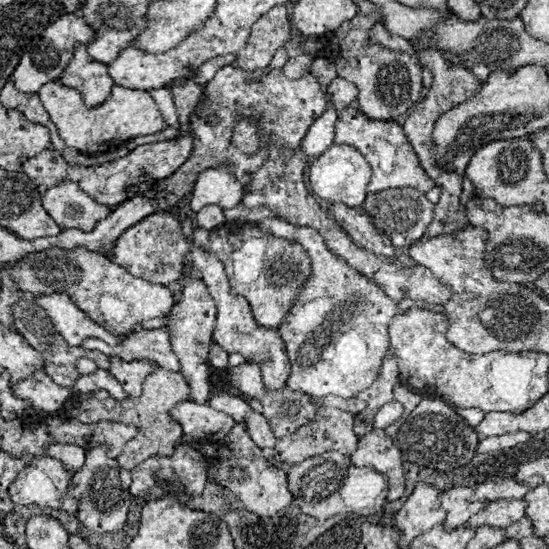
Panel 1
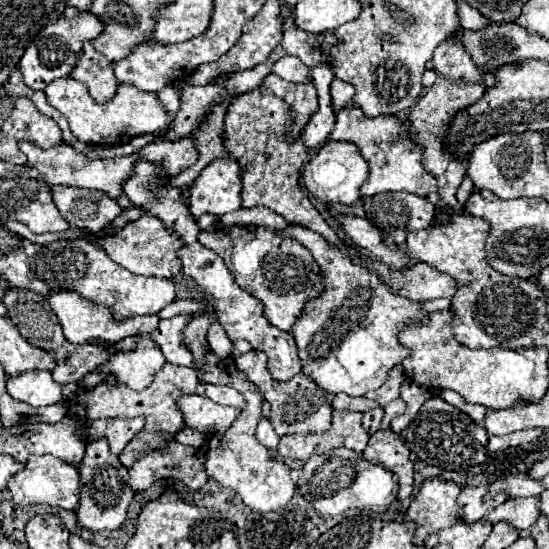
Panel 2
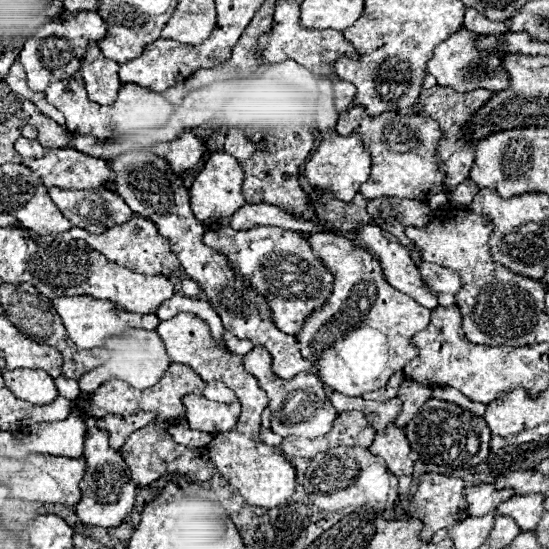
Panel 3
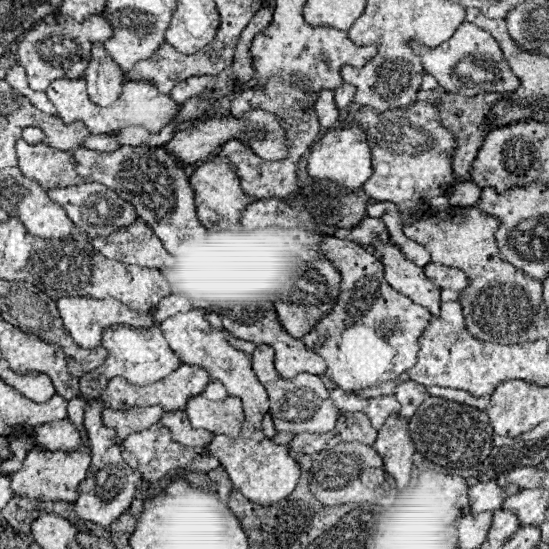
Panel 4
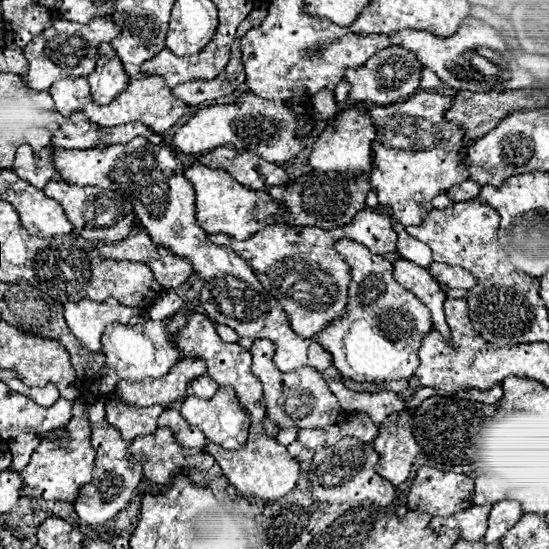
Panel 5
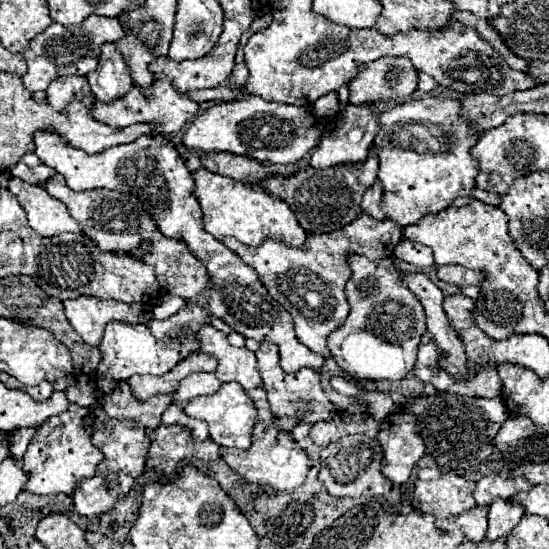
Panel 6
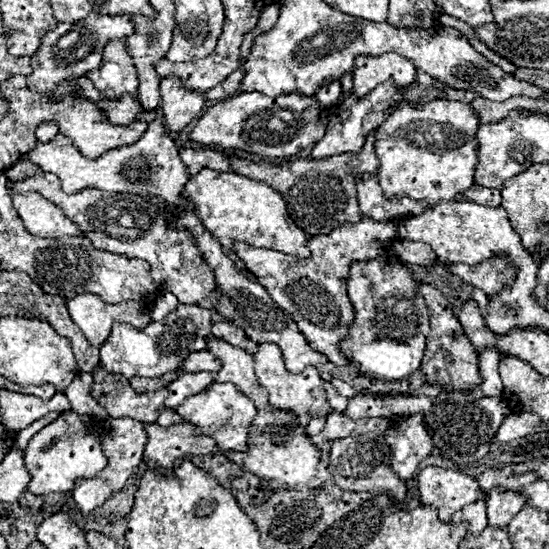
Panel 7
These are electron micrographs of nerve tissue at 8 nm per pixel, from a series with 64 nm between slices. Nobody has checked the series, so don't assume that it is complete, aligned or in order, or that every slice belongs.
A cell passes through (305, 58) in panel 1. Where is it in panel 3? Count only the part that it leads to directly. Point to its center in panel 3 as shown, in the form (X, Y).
(271, 176)

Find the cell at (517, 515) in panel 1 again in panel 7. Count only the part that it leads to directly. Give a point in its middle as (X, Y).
(543, 495)

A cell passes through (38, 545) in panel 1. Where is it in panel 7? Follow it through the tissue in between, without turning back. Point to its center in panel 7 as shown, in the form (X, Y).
(58, 534)

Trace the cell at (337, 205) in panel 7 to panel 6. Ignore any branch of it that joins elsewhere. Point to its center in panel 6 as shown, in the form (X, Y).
(324, 200)

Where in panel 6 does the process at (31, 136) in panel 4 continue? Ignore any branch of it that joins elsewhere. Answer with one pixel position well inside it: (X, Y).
(152, 169)

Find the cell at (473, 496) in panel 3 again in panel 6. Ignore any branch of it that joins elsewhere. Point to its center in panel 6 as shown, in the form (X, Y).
(488, 488)

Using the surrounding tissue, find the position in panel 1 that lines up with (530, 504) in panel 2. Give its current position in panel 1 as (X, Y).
(518, 502)

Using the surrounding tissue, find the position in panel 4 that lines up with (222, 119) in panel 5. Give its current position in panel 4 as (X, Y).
(226, 121)

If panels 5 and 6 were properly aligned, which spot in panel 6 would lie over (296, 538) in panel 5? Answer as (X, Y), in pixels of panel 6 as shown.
(302, 534)

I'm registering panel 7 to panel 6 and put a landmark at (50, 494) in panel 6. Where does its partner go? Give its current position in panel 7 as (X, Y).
(50, 496)

